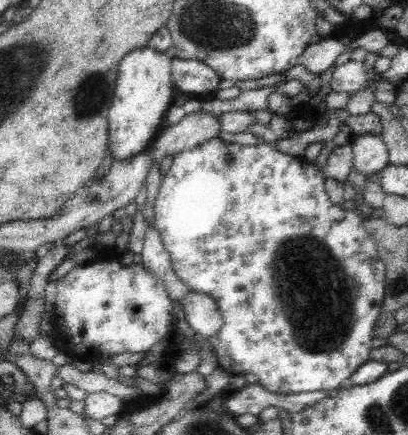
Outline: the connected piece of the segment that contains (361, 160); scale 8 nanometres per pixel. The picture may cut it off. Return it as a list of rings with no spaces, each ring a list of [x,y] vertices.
[[[365,134],[353,137],[353,167],[365,177],[372,176],[389,165],[388,147],[382,136]]]

